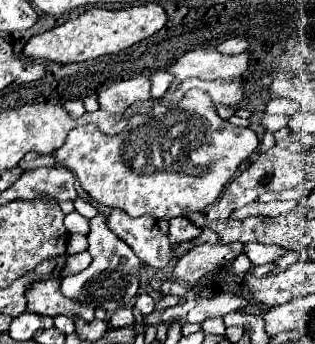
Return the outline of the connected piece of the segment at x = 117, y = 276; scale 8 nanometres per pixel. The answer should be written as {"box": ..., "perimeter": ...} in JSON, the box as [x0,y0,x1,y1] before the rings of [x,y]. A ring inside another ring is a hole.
{"box":[62,216,142,308],"perimeter":[[[96,216],[90,220],[90,234],[88,234],[88,252],[92,254],[92,264],[74,276],[68,276],[62,280],[62,292],[68,298],[80,298],[84,304],[92,306],[104,306],[104,308],[120,308],[134,300],[138,294],[138,272],[142,268],[140,260],[136,260],[136,254],[124,244],[118,236],[112,234],[112,230],[106,226],[104,216]]]}

